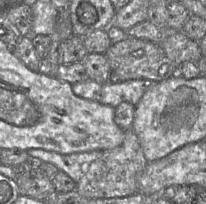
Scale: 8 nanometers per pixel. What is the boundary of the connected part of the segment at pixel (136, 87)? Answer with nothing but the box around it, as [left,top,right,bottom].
[100,80,154,108]

